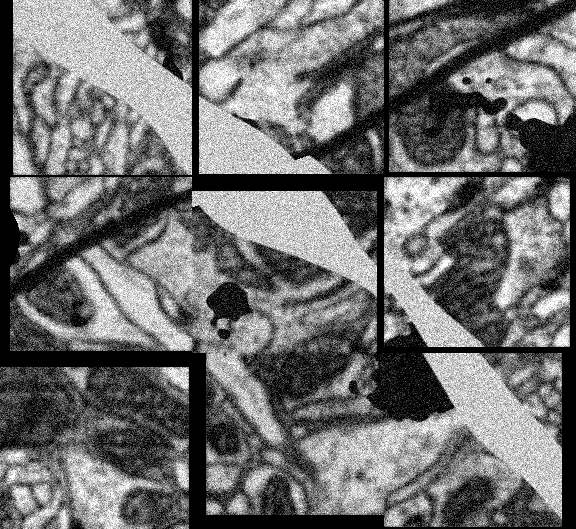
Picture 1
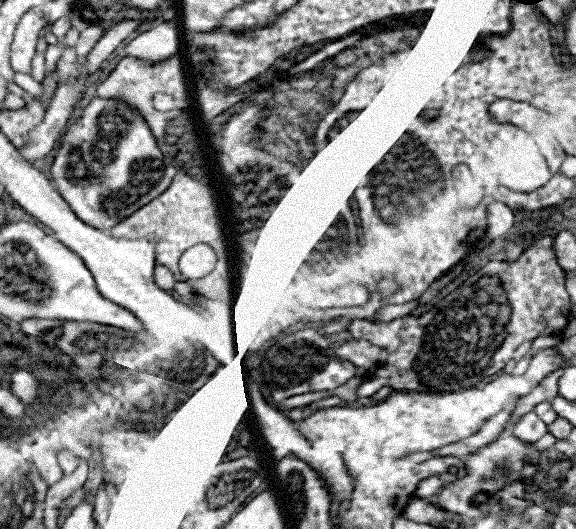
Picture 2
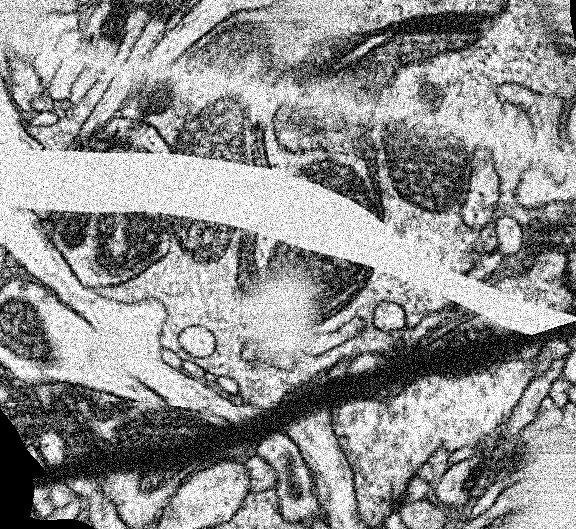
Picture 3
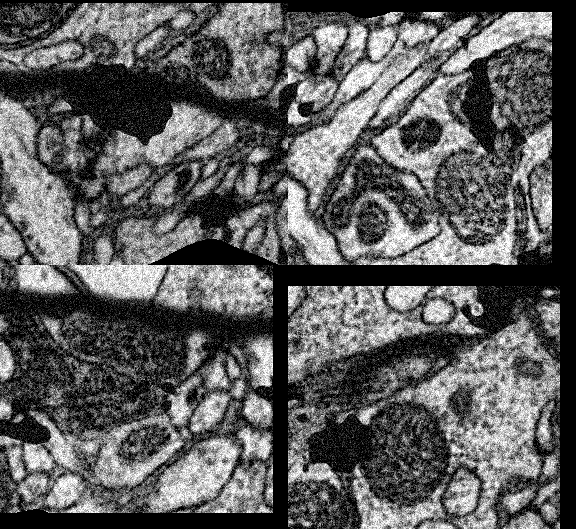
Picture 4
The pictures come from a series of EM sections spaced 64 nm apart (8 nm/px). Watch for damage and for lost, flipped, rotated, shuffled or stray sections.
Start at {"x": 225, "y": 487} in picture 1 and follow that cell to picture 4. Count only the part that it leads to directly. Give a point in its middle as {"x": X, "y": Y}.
{"x": 211, "y": 412}

